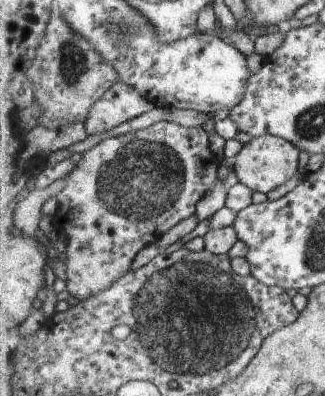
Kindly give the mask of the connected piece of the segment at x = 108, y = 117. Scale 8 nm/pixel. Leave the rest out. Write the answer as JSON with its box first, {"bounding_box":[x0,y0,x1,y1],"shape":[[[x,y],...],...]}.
{"bounding_box":[83,83,155,135],"shape":[[[118,83],[92,107],[83,122],[83,128],[88,135],[100,134],[144,112],[150,112],[154,107],[155,102],[142,96],[133,86]]]}

